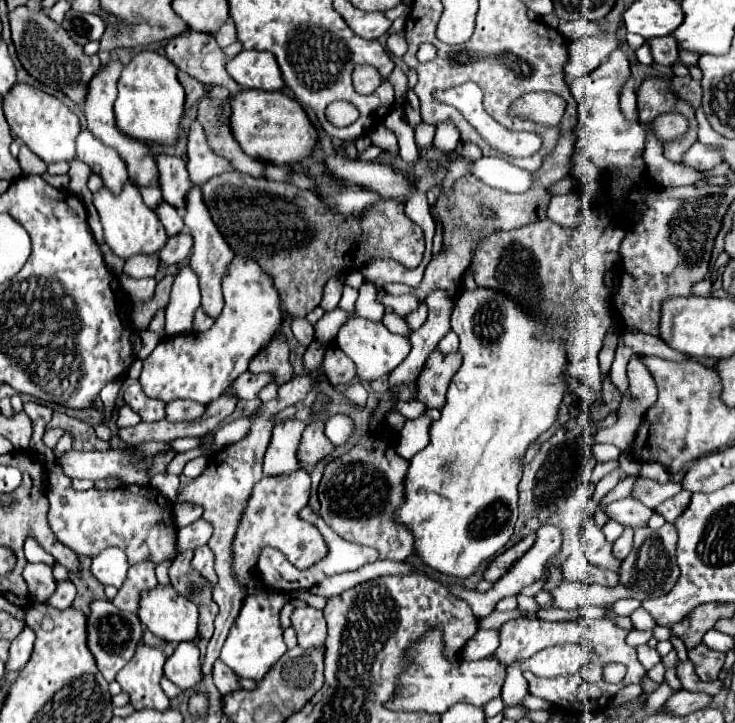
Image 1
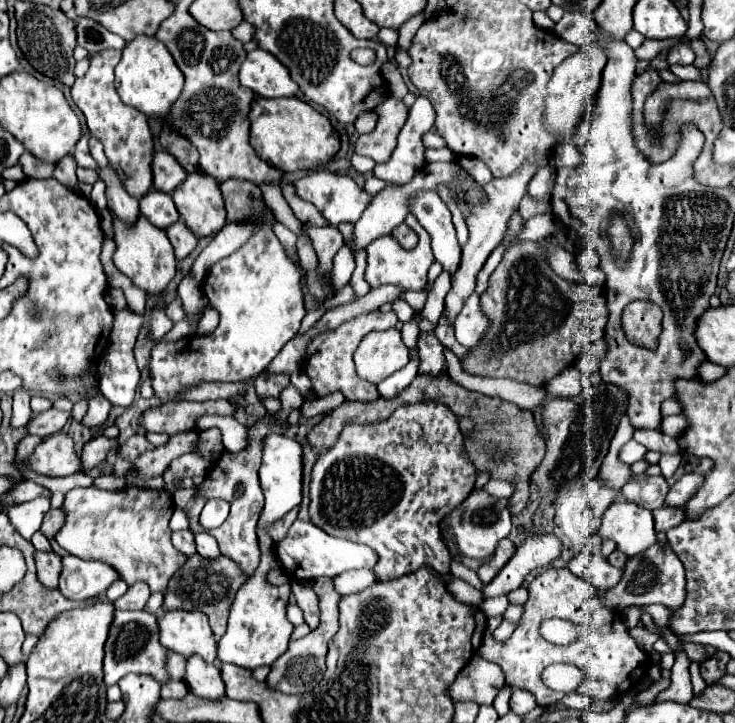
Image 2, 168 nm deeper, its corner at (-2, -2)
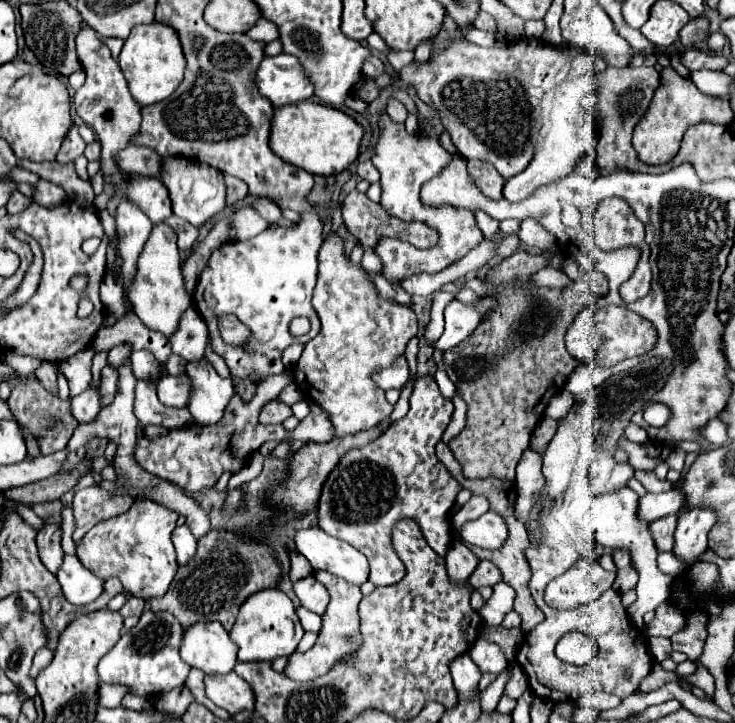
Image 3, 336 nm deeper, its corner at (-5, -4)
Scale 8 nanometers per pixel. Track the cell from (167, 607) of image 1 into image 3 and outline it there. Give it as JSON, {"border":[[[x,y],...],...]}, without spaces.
{"border":[[[196,622],[184,630],[180,656],[204,674],[226,674],[236,664],[238,646],[218,622]]]}

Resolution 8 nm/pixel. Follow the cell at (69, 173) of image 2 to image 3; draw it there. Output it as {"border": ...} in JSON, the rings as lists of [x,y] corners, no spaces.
{"border":[[[72,126],[72,130],[70,130],[68,136],[66,136],[66,140],[62,142],[62,148],[60,148],[56,160],[58,160],[60,164],[70,164],[70,162],[74,162],[78,156],[82,156],[84,148],[86,148],[86,142],[80,138],[78,128]]]}

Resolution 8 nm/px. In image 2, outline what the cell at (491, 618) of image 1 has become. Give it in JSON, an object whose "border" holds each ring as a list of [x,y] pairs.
{"border":[[[655,544],[641,556],[629,558],[621,582],[609,592],[601,592],[601,596],[605,606],[609,606],[611,610],[623,610],[627,606],[645,604],[665,604],[667,608],[677,610],[677,606],[683,606],[685,602],[685,568],[671,548],[661,550],[659,544]]]}

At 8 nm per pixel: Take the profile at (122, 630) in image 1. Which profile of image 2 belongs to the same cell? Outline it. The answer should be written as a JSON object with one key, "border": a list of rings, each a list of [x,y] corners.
{"border":[[[115,610],[115,620],[109,630],[109,638],[105,642],[105,684],[113,686],[125,674],[149,674],[161,684],[169,682],[169,672],[165,668],[169,650],[159,642],[159,622],[153,614],[139,610],[139,612],[121,612]]]}

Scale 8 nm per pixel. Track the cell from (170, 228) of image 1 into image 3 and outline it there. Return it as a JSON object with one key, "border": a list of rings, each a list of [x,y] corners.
{"border":[[[132,176],[126,196],[130,202],[136,202],[140,206],[140,210],[152,220],[152,224],[164,222],[172,216],[168,190],[158,178]]]}

